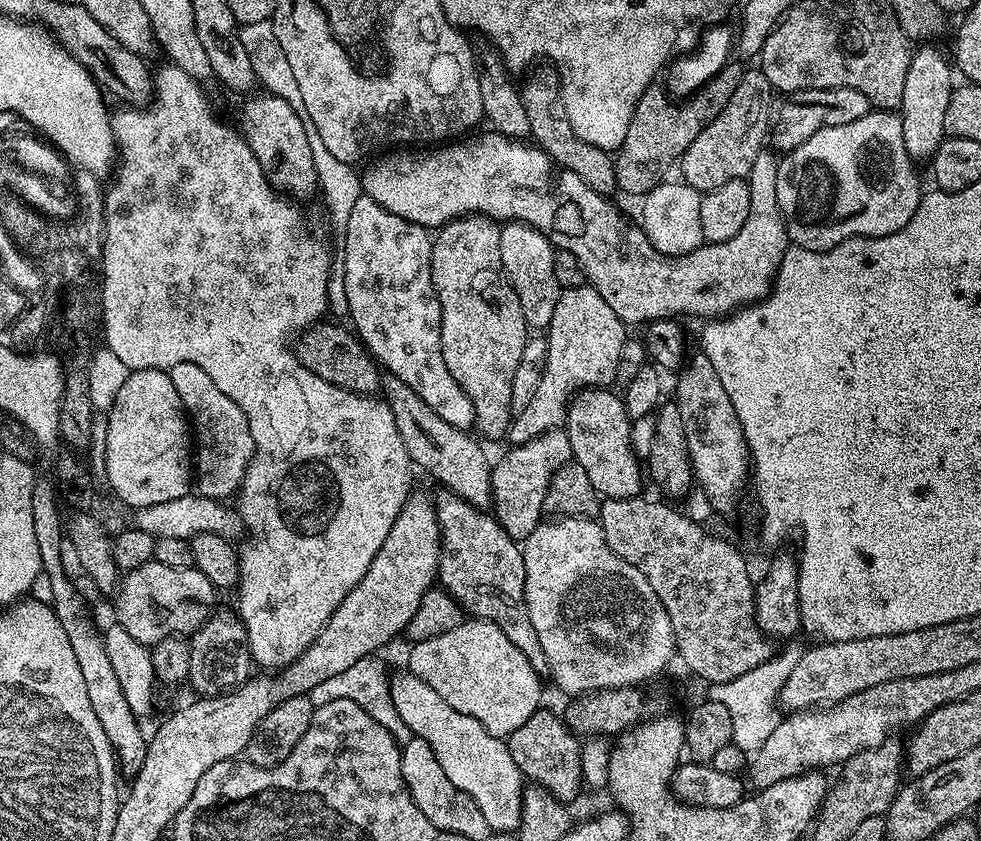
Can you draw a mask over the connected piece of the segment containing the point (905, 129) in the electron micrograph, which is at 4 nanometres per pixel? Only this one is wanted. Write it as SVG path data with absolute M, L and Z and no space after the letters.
M920 46L913 51L910 70L906 70L906 86L902 90L902 102L898 109L906 150L916 162L927 161L945 140L946 106L950 106L954 87L952 81L954 68L949 57L947 60L938 49L924 47L928 46Z

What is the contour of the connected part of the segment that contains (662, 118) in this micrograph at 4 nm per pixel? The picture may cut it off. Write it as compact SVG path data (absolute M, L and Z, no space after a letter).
M729 59L709 83L704 84L693 97L683 102L670 99L667 89L658 82L653 82L643 92L631 116L623 145L615 157L616 185L621 193L640 198L656 188L665 179L664 174L670 166L673 167L679 161L704 126L726 108L746 71L746 66L736 59Z

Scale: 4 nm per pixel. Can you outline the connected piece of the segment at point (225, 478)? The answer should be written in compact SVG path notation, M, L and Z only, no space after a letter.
M184 361L179 362L178 365L174 365L173 368L167 369L168 377L170 382L174 382L174 390L178 390L178 398L184 403L185 413L190 421L191 431L194 433L194 488L197 493L206 498L227 501L227 496L235 497L240 491L240 485L244 482L244 475L246 470L250 466L250 462L253 460L256 454L256 443L252 437L252 431L250 430L250 422L246 418L246 414L229 398L226 394L222 394L222 391L218 390L214 386L214 382L210 380L209 375L206 374L205 370L202 370L202 366L196 366L194 362Z

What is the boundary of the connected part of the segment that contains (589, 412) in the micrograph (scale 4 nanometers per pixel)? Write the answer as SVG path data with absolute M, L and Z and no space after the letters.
M607 387L581 388L571 397L566 431L572 447L572 460L586 470L601 497L609 500L640 496L642 464L632 453L632 427L623 399Z

